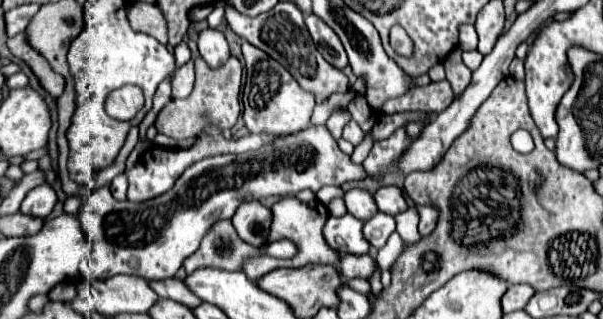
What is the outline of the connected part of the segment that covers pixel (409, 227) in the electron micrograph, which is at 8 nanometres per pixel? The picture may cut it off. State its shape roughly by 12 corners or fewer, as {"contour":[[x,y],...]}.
{"contour":[[415,208],[397,214],[397,232],[405,244],[419,238],[419,214]]}

